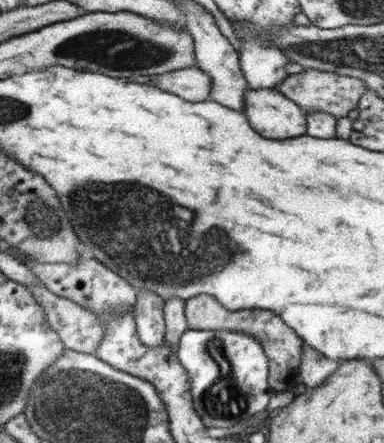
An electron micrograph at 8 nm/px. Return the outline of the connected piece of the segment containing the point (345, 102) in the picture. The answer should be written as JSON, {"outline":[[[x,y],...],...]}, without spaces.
{"outline":[[[305,68],[298,74],[290,74],[274,89],[298,104],[304,113],[326,112],[335,118],[346,117],[349,111],[356,109],[360,97],[367,91],[361,79],[312,68]]]}

